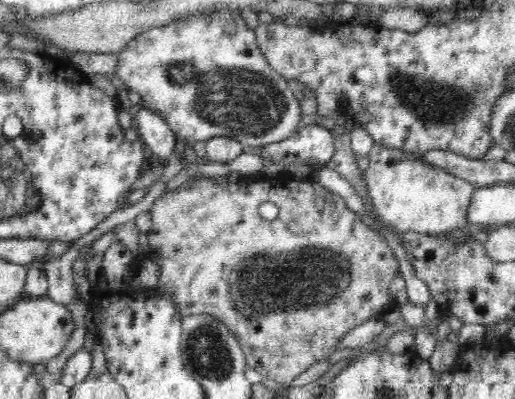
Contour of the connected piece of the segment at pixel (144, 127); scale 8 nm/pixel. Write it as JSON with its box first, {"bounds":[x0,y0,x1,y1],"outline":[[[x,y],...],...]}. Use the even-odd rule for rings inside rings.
{"bounds":[133,106,178,163],"outline":[[[139,106],[133,110],[133,123],[139,139],[149,146],[154,156],[165,160],[166,163],[173,154],[178,140],[165,119],[156,112]]]}

